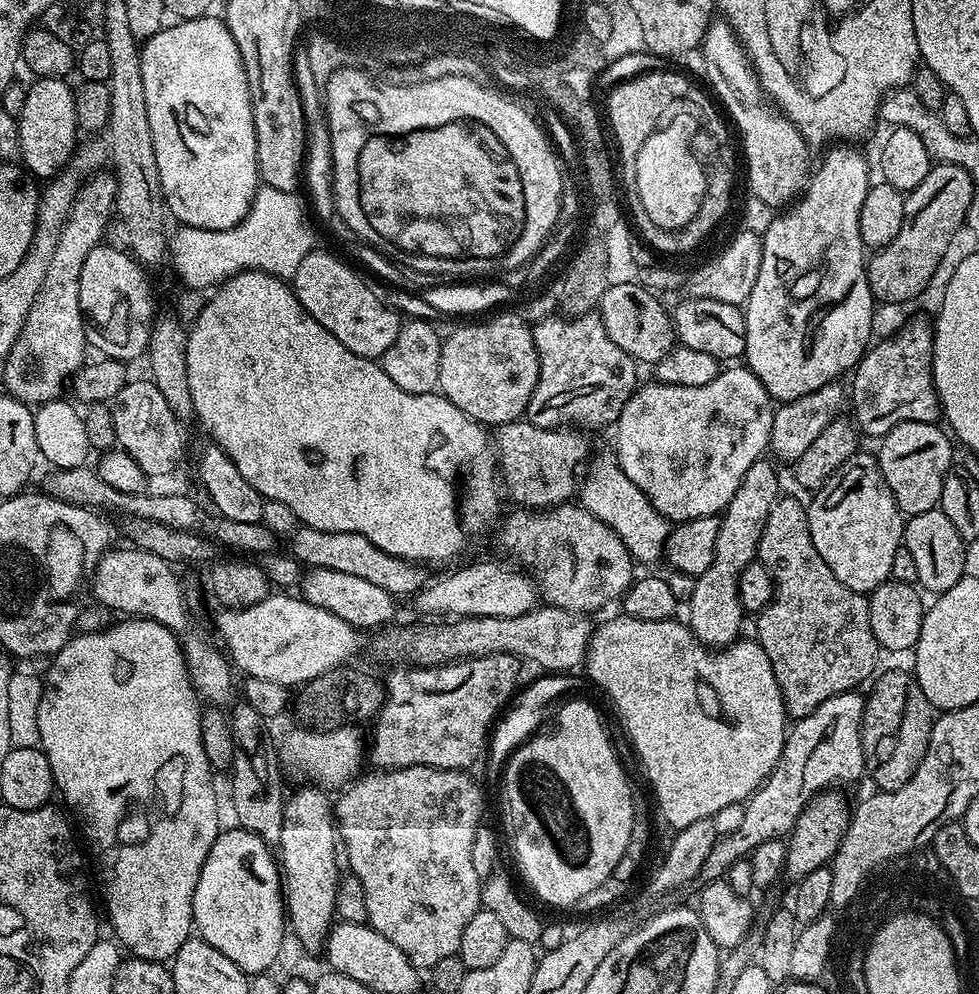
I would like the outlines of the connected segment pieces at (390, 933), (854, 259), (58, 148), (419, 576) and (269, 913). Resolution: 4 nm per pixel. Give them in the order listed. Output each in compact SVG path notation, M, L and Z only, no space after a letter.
M410 766L409 768L394 768L391 770L376 770L373 776L361 775L355 782L349 783L339 793L340 801L334 804L334 823L338 829L339 839L348 847L348 864L351 875L362 882L362 890L366 890L366 910L368 911L368 923L378 934L390 938L402 954L416 967L417 970L431 970L434 962L442 958L450 958L457 955L462 942L462 930L466 930L466 922L474 918L474 914L481 911L480 890L482 881L474 871L474 862L470 855L470 849L474 847L474 834L482 826L480 815L484 812L484 800L480 797L480 788L468 777L469 773L454 768L427 768L426 766Z
M856 146L831 147L834 149L825 156L820 169L811 173L811 183L799 199L773 215L770 226L762 234L762 266L744 308L746 346L743 359L776 402L802 398L835 381L839 372L851 373L873 339L874 301L868 285L866 249L858 226L862 202L866 202L870 187L868 160L852 147Z
M46 76L29 83L25 94L25 106L18 117L20 126L19 159L33 177L55 178L65 171L76 148L76 115L74 114L74 88L64 78Z
M300 526L292 533L290 543L290 554L295 560L300 561L301 565L308 568L338 570L342 574L355 574L357 578L363 578L365 582L371 582L381 590L386 590L394 598L415 597L426 583L425 569L421 565L413 564L410 560L394 558L386 554L386 550L378 550L378 546L374 546L370 538L362 538L362 534L323 532Z
M239 826L221 831L206 862L198 874L198 886L192 899L192 923L199 939L205 940L214 950L226 954L230 962L238 965L245 974L264 974L284 948L286 935L286 897L282 891L282 869L273 849L258 834L250 834Z

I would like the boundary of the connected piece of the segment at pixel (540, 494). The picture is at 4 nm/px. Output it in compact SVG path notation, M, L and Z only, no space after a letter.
M524 418L509 424L495 425L494 444L498 449L498 472L503 483L505 480L512 491L512 500L516 503L513 505L524 510L543 510L569 503L577 495L578 473L589 459L588 440L580 432L583 431L573 430L568 426L539 428Z

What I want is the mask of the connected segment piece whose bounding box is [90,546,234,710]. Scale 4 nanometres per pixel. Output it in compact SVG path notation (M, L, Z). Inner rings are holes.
M113 547L101 556L96 573L92 575L90 581L90 592L96 595L93 596L95 603L104 605L113 613L123 614L128 618L153 620L169 628L179 640L180 649L184 651L184 660L188 664L188 677L192 679L192 688L197 696L205 705L231 709L234 703L233 665L222 651L221 645L215 639L212 641L192 621L192 616L184 605L184 588L176 577L177 569L167 564L158 554L147 552L145 548L127 547Z

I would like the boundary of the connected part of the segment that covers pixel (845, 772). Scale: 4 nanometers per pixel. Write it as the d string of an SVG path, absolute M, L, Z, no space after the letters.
M859 691L826 698L809 716L801 716L784 738L782 754L764 783L745 803L742 823L731 834L719 836L700 870L699 879L708 883L723 879L734 862L745 859L762 842L787 837L802 810L815 796L848 784L865 775L862 750L862 718L865 697Z

